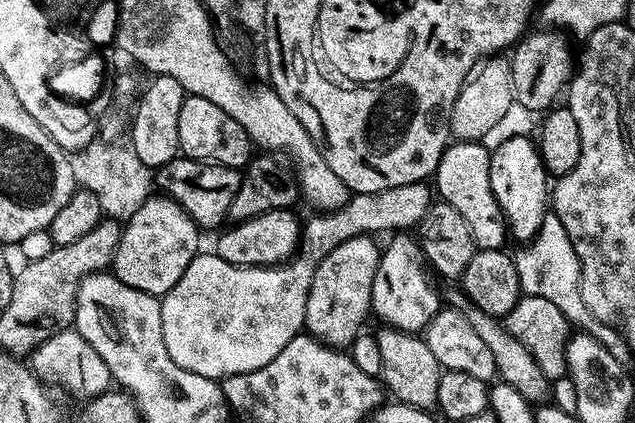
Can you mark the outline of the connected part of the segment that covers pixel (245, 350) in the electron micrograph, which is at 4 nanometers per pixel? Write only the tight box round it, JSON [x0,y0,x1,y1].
[160,182,434,379]

